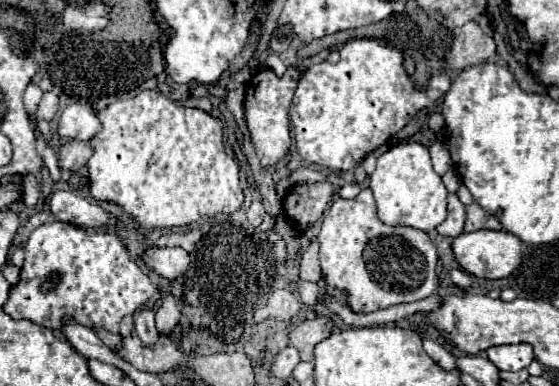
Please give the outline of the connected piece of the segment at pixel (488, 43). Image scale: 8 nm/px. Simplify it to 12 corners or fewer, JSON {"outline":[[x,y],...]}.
{"outline":[[476,22],[454,28],[448,56],[464,70],[496,54],[492,36]]}

